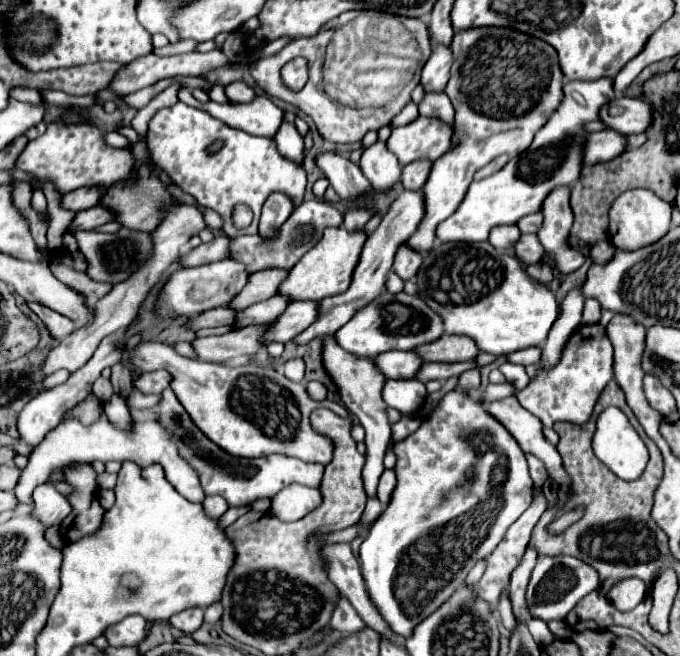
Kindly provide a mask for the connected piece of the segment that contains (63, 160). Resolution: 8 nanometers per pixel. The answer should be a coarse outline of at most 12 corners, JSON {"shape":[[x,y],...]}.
{"shape":[[49,123],[15,161],[63,193],[129,179],[95,125]]}

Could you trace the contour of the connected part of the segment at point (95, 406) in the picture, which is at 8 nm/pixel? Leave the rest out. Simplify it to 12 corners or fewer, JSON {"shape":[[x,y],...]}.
{"shape":[[89,395],[65,415],[93,423],[101,413],[101,403]]}

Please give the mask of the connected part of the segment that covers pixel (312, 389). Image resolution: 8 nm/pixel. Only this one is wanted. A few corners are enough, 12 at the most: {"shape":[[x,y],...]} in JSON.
{"shape":[[309,381],[305,385],[307,395],[313,401],[323,401],[327,389],[321,383]]}

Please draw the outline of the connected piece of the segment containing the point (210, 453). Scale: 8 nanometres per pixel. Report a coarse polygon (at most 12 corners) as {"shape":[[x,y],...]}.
{"shape":[[171,389],[159,421],[199,473],[231,507],[317,487],[323,465],[269,455],[241,459],[209,441]]}

